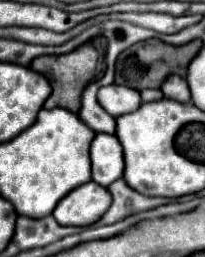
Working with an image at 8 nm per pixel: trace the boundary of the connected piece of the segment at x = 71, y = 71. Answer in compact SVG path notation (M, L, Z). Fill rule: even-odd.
M103 35L83 43L81 47L77 47L75 51L67 53L67 55L43 55L43 57L37 57L31 61L31 69L37 71L37 73L45 73L49 83L51 83L51 95L49 99L45 101L45 109L55 109L55 107L63 107L71 113L77 113L79 107L81 107L81 93L83 89L101 79L103 73L105 73L105 61L103 61L103 49L97 49L101 45L107 45L107 39Z

